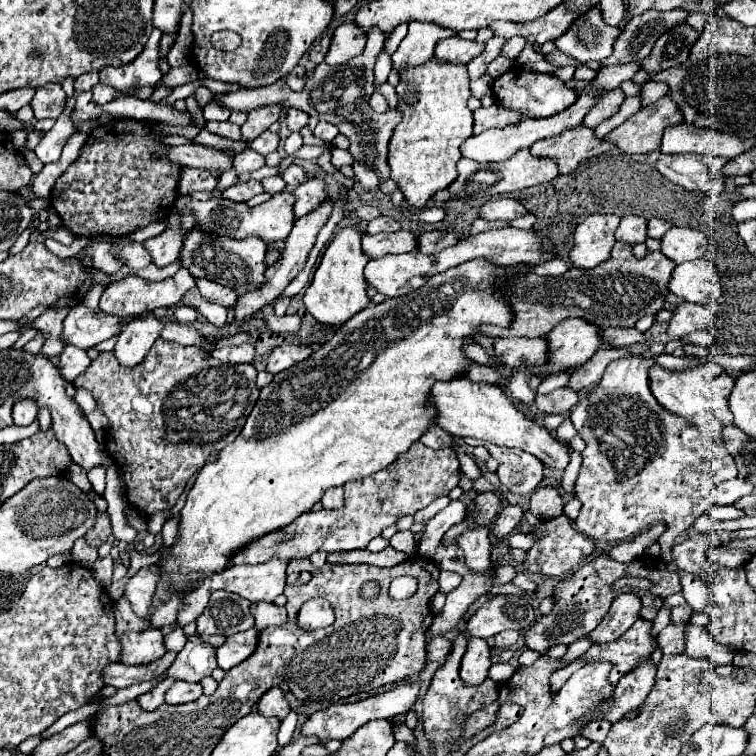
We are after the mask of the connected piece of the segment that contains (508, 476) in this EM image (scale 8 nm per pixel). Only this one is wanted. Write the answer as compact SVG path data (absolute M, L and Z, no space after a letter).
M466 437L464 440L472 447L489 448L491 456L499 460L497 476L501 484L513 494L525 496L525 494L531 494L535 488L539 488L539 482L543 480L543 464L539 462L539 458L527 454L525 450L507 450L505 446L495 446L471 437Z

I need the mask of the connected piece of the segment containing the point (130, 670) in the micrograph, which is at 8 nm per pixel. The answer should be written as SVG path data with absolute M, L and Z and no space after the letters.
M167 652L163 658L147 664L147 666L127 666L121 662L107 664L103 670L103 682L105 686L115 686L115 688L129 688L133 684L153 680L155 676L161 676L171 662L175 660L173 652Z

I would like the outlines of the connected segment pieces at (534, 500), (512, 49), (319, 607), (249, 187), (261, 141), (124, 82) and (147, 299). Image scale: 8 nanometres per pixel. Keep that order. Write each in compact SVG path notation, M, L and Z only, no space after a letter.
M541 486L531 494L529 512L541 520L555 518L563 512L563 496L555 486Z
M509 38L505 44L503 44L503 50L501 50L501 56L507 56L511 60L515 60L519 56L519 52L525 48L525 38Z
M317 598L317 600L307 600L303 604L303 612L297 616L297 626L305 630L315 630L315 628L325 628L333 622L333 610L329 602Z
M249 180L249 182L241 182L241 184L235 184L227 190L223 190L221 196L227 198L227 200L233 200L233 202L247 202L255 194L261 194L261 192L263 192L261 182L259 180Z
M263 132L261 136L257 136L251 144L249 144L255 152L259 152L261 156L267 156L271 152L275 152L279 148L279 136L275 136L273 132Z
M153 28L139 58L135 58L135 62L129 62L127 66L107 66L107 70L101 70L101 84L115 88L117 98L131 96L135 90L141 90L145 86L157 86L163 78L157 66L161 36L161 30Z
M181 268L175 276L163 280L163 282L149 282L149 280L143 280L139 276L125 276L123 280L117 280L117 282L111 282L103 296L101 296L101 304L99 308L105 312L105 314L111 314L111 316L117 316L117 318L137 318L137 316L143 316L143 314L149 314L153 312L155 308L171 308L171 306L179 306L181 304L181 296L195 286L195 278L189 274L187 268Z

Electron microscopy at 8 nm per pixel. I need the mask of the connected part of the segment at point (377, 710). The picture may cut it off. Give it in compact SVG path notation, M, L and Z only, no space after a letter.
M397 684L395 688L391 688L389 692L383 692L383 694L377 694L377 696L371 696L367 700L361 700L361 702L355 702L355 704L333 704L325 710L319 710L315 712L313 716L307 718L307 722L301 726L301 736L317 736L319 738L319 744L327 744L329 740L345 740L349 738L359 726L367 724L369 720L377 720L377 718L385 718L385 720L391 720L395 714L401 714L401 712L407 712L413 708L415 704L415 698L419 694L419 686L417 684Z

